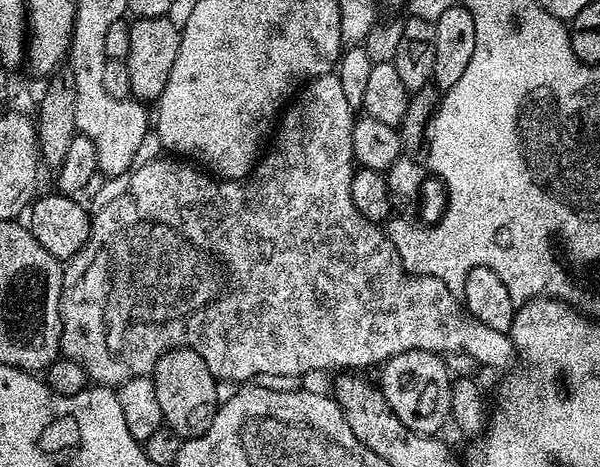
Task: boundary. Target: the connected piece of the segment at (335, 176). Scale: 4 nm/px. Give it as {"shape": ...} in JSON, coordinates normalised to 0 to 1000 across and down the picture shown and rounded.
{"shape":[[[552,154],[527,165],[493,201],[492,214],[467,253],[468,278],[462,285],[462,313],[433,338],[432,351],[412,379],[363,383],[337,366],[327,351],[290,340],[282,332],[268,332],[275,336],[263,345],[237,343],[213,373],[215,398],[197,422],[185,424],[163,456],[153,458],[148,510],[142,527],[107,561],[102,580],[102,756],[113,771],[142,788],[143,809],[150,818],[183,829],[200,829],[227,807],[250,805],[258,777],[280,747],[323,747],[332,760],[338,760],[338,777],[345,777],[357,807],[397,820],[448,812],[442,807],[502,812],[510,799],[527,790],[608,794],[602,790],[613,782],[633,784],[658,760],[687,747],[730,760],[775,756],[797,784],[810,782],[815,790],[835,790],[833,794],[853,792],[858,782],[853,719],[810,700],[807,692],[783,679],[763,630],[753,627],[732,597],[677,585],[658,529],[642,503],[640,488],[605,469],[605,460],[598,460],[592,445],[592,435],[585,435],[585,383],[592,368],[585,315],[590,257],[592,233],[580,225],[560,154]]]}

